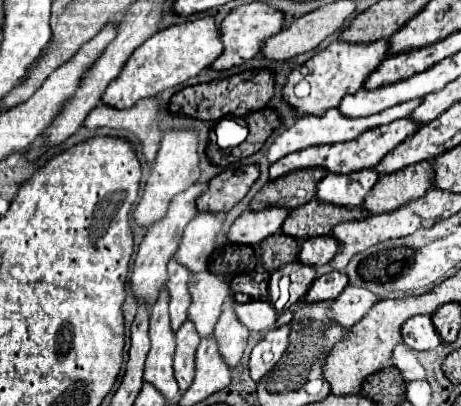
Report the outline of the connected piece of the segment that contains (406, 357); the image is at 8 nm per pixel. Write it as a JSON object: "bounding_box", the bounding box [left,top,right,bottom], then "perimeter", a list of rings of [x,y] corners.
{"bounding_box":[394,344,426,380],"perimeter":[[[400,344],[394,348],[394,366],[400,368],[400,372],[406,380],[424,380],[426,378],[426,370],[414,356],[412,348],[408,348],[406,344]]]}

